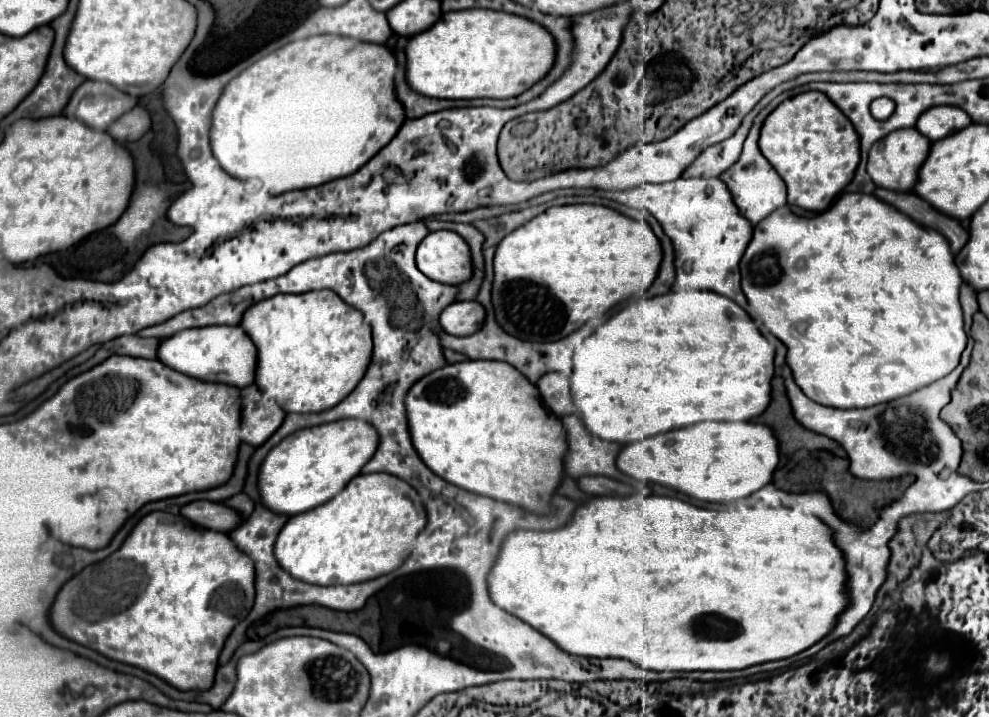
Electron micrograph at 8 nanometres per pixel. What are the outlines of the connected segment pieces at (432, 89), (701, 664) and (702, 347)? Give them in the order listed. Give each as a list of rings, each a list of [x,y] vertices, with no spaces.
[[[493,9],[445,13],[431,29],[409,39],[407,81],[427,97],[437,99],[509,99],[525,93],[555,65],[557,45],[539,23]]]
[[[631,495],[631,497],[595,497],[589,503],[585,503],[583,507],[579,507],[573,515],[573,519],[555,531],[515,531],[511,533],[501,547],[501,553],[497,557],[497,563],[489,575],[489,593],[493,603],[497,603],[499,607],[503,607],[505,611],[513,613],[515,617],[523,619],[525,623],[529,623],[531,627],[535,627],[537,631],[541,631],[543,635],[547,635],[549,639],[553,639],[563,651],[571,653],[571,655],[583,655],[583,657],[621,657],[621,659],[629,659],[637,665],[641,665],[643,669],[653,669],[653,671],[737,671],[737,669],[747,669],[753,665],[761,665],[767,661],[779,661],[779,659],[789,659],[805,649],[809,649],[811,645],[815,645],[817,641],[821,641],[825,635],[831,633],[831,629],[835,629],[839,615],[849,607],[849,593],[847,593],[847,571],[845,571],[845,559],[843,553],[839,551],[839,547],[833,541],[833,529],[829,525],[825,525],[821,519],[817,519],[815,515],[805,515],[803,511],[797,509],[789,509],[789,507],[749,507],[749,509],[721,509],[721,511],[713,511],[713,509],[701,509],[695,505],[689,505],[681,499],[673,499],[673,497],[659,497],[659,495],[649,495],[649,497],[641,497],[641,495]]]
[[[669,291],[669,293],[659,295],[659,297],[639,299],[639,301],[631,303],[629,307],[625,307],[623,311],[619,311],[617,315],[613,315],[607,323],[603,323],[603,325],[601,325],[593,335],[589,335],[589,337],[581,343],[581,347],[577,349],[577,353],[575,353],[575,357],[573,357],[573,375],[571,375],[571,395],[573,395],[575,407],[577,407],[575,413],[583,419],[585,427],[587,427],[593,435],[597,435],[599,439],[605,439],[605,441],[615,441],[615,443],[633,443],[633,441],[641,441],[641,439],[645,439],[645,437],[651,437],[651,435],[657,435],[657,433],[665,433],[665,431],[671,431],[671,429],[687,427],[687,425],[693,425],[693,423],[705,423],[699,421],[711,421],[711,423],[734,423],[723,421],[740,421],[736,423],[747,423],[749,419],[761,415],[761,413],[767,409],[769,401],[771,401],[771,379],[773,379],[773,371],[775,371],[775,367],[773,367],[773,359],[775,359],[775,347],[773,347],[773,345],[761,335],[761,331],[755,327],[753,319],[751,319],[751,317],[749,317],[739,305],[735,305],[735,301],[731,301],[731,299],[727,299],[727,297],[719,295],[719,293],[711,293],[711,291]]]

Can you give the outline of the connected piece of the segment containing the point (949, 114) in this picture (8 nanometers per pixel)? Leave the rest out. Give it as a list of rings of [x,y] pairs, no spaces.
[[[941,105],[927,109],[927,113],[919,117],[915,127],[931,141],[939,141],[951,133],[965,129],[967,125],[971,125],[971,117],[967,117],[963,109],[957,109],[955,105]]]

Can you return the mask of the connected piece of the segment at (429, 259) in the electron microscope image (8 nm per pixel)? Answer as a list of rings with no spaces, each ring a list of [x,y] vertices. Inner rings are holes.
[[[433,231],[417,247],[417,267],[429,279],[461,285],[471,279],[471,249],[453,231]]]

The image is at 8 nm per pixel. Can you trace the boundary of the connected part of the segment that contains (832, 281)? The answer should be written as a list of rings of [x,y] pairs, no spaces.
[[[843,193],[827,211],[815,217],[799,217],[787,205],[779,207],[775,213],[767,215],[755,225],[753,243],[747,245],[747,251],[741,259],[741,289],[749,305],[759,313],[765,327],[787,345],[787,365],[793,371],[795,383],[815,403],[837,409],[871,407],[877,403],[887,403],[917,389],[923,389],[933,381],[949,375],[959,365],[961,353],[967,347],[967,333],[959,303],[961,285],[963,277],[955,265],[955,257],[943,235],[939,235],[935,229],[919,225],[917,221],[911,221],[911,217],[907,217],[905,213],[899,213],[895,207],[867,193]]]

